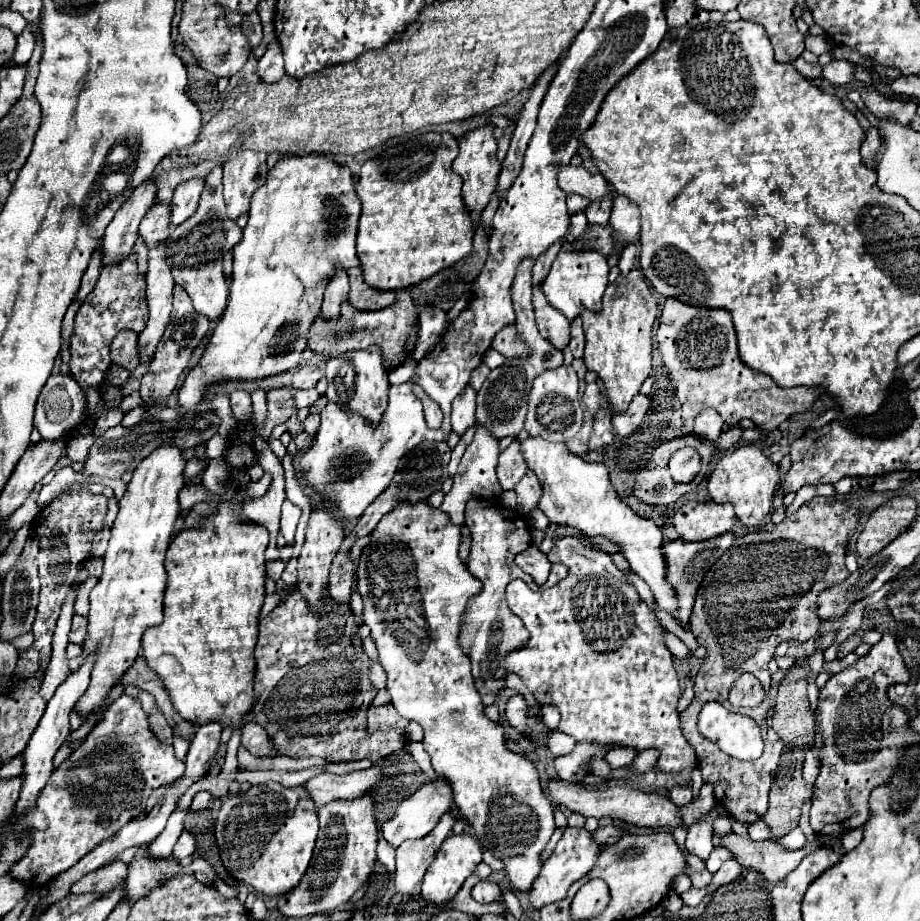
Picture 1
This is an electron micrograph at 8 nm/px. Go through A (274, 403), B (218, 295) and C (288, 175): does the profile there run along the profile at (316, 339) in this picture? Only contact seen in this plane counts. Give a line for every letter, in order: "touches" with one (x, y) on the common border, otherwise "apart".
A: apart
B: apart
C: touches (310, 329)

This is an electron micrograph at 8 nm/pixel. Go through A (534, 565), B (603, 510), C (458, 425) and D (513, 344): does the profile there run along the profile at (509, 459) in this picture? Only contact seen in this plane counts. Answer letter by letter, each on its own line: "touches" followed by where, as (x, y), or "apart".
A: apart
B: touches (523, 455)
C: apart
D: apart

